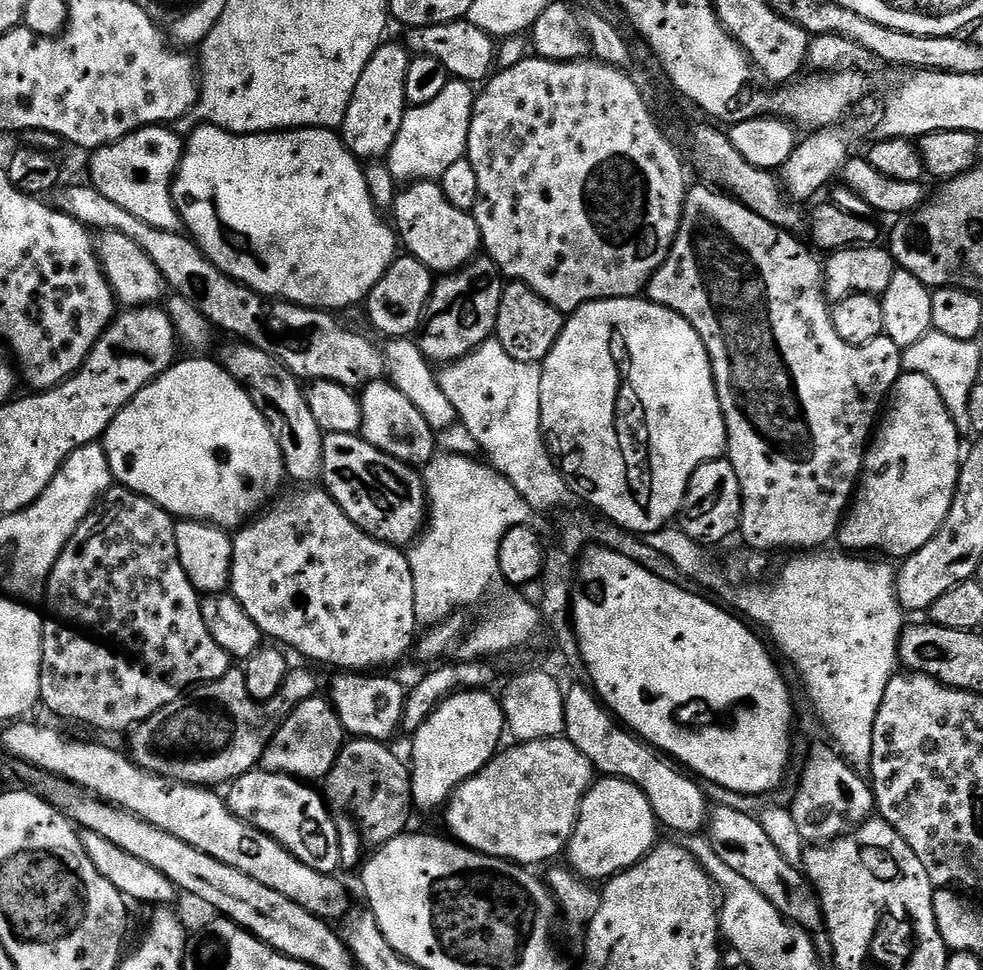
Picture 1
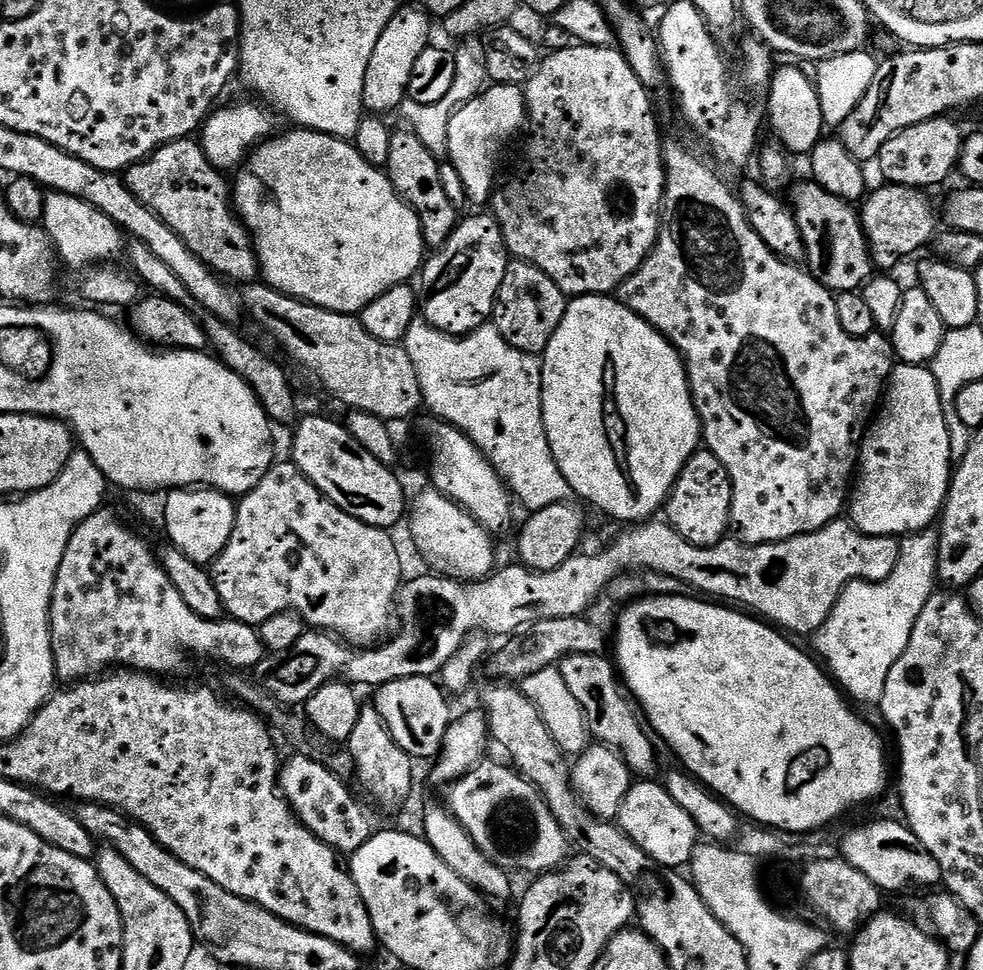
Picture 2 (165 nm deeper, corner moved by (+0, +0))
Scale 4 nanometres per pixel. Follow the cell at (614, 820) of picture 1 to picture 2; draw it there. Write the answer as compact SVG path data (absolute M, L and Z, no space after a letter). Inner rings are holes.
M652 778L633 783L620 807L618 823L626 835L640 847L645 857L664 870L680 870L683 864L685 867L691 861L698 843L698 829L694 818L690 818L690 814L686 814L686 810L682 810L682 806L674 802L674 798L670 798L663 783Z

